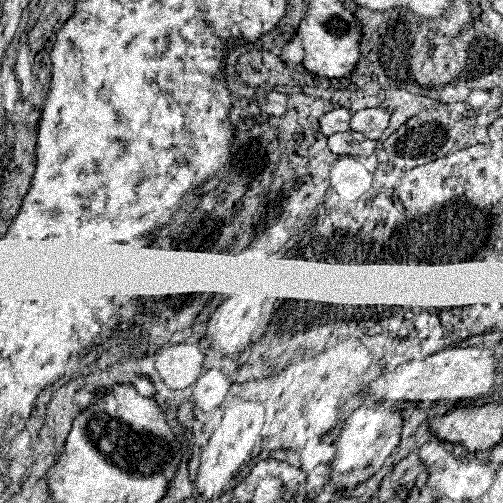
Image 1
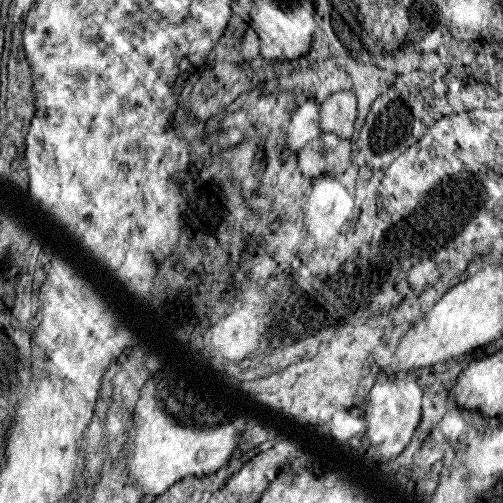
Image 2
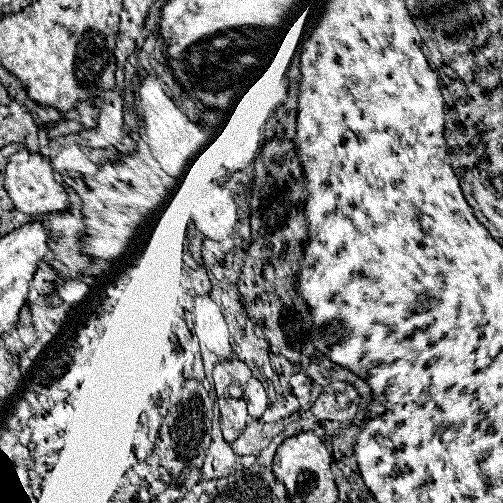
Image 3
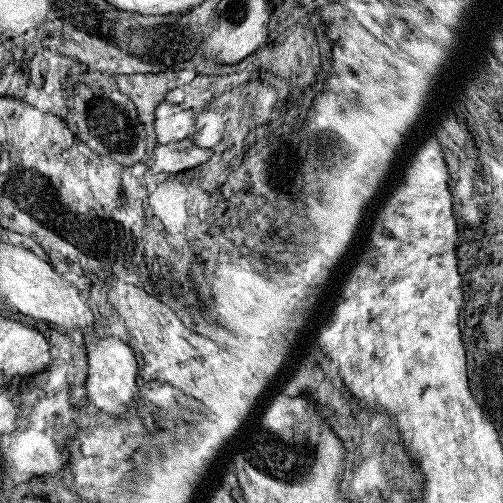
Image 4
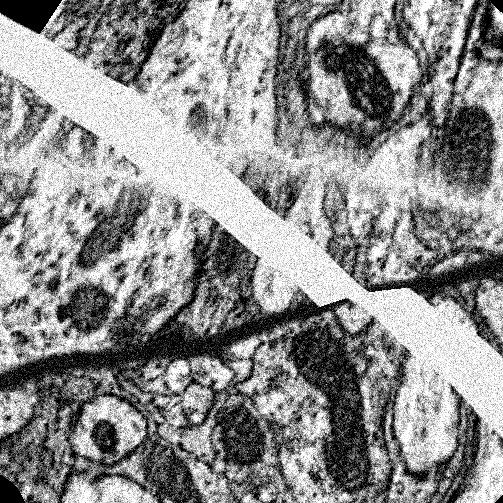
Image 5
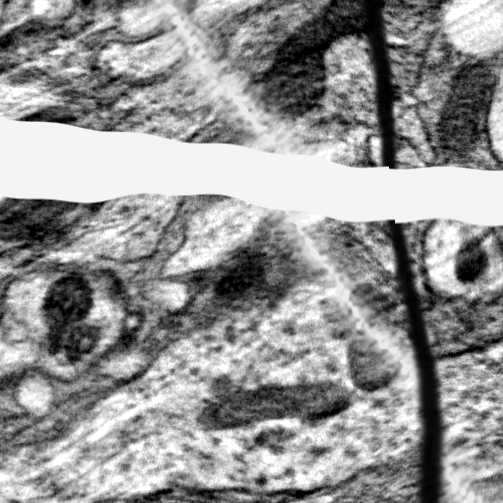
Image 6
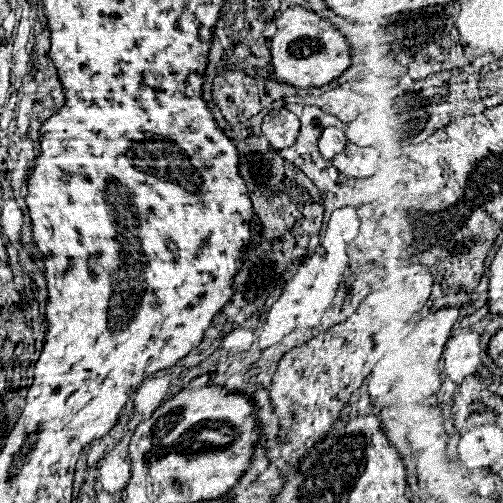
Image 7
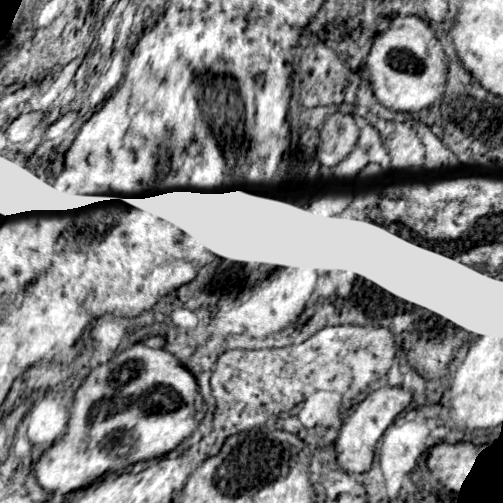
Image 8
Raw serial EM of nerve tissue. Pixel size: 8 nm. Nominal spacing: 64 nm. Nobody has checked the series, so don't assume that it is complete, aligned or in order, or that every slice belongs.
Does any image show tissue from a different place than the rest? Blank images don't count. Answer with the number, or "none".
none

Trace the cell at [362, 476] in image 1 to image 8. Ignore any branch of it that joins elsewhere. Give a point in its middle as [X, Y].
[356, 442]

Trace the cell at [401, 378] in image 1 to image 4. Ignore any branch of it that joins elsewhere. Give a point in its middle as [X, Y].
[25, 279]

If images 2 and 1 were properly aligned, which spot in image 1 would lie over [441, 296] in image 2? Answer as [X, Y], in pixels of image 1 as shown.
[441, 351]

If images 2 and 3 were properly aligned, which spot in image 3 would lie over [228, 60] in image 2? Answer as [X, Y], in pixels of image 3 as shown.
[338, 421]

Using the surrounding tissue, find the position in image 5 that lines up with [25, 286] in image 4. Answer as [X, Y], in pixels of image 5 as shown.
[428, 404]

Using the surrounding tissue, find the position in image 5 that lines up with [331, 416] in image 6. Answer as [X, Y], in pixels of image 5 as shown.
[86, 233]

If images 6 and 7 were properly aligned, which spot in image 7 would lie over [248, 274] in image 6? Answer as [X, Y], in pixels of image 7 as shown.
[258, 274]

